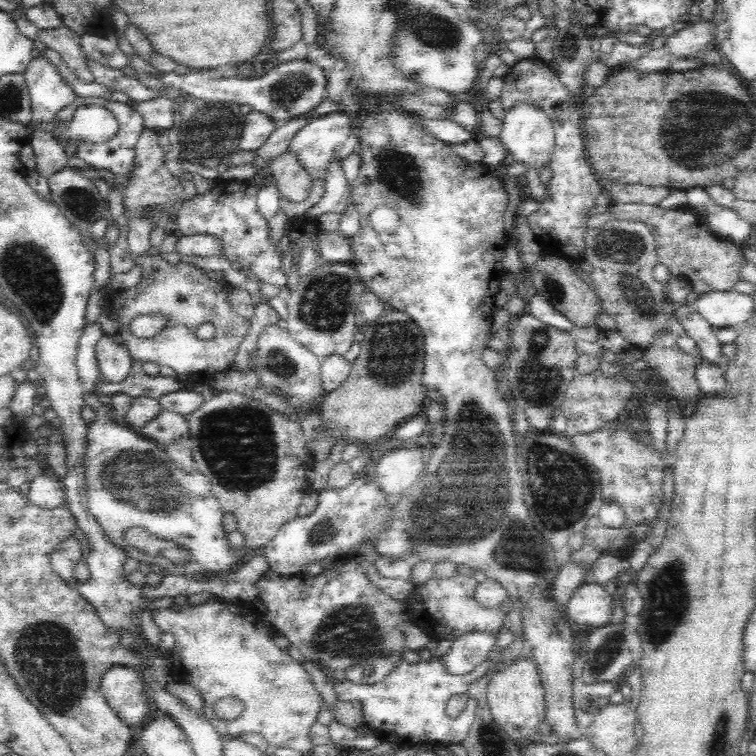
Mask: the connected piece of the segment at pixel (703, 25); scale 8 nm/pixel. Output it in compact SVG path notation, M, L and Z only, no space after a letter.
M693 19L686 27L674 32L664 43L664 49L676 59L698 57L704 48L714 40L714 19Z

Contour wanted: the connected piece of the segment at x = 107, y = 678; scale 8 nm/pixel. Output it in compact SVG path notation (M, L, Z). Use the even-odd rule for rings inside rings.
M112 666L102 676L99 687L110 708L133 730L140 729L154 714L146 685L130 668Z

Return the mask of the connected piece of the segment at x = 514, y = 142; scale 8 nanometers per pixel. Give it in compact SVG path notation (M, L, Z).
M518 103L504 114L504 124L499 135L502 145L507 149L514 163L522 163L528 168L539 170L550 164L551 155L555 146L553 123L549 116L532 103Z

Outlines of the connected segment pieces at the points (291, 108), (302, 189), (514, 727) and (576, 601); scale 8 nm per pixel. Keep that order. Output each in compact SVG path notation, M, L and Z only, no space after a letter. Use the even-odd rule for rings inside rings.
M295 59L276 65L265 75L252 78L220 78L206 79L200 71L191 70L185 75L174 72L164 73L159 76L164 89L176 88L184 95L194 99L205 100L206 103L228 102L252 106L254 111L262 112L270 117L274 123L282 123L297 118L315 110L324 99L328 98L326 88L328 76L322 67L308 62L306 59Z
M288 151L265 164L264 173L276 182L282 197L290 202L300 203L312 193L310 175Z
M532 654L510 662L502 671L494 674L487 686L487 703L494 723L523 746L538 736L539 726L545 721L545 692Z
M586 583L571 595L565 614L572 624L601 628L613 622L614 608L613 595L598 583Z

